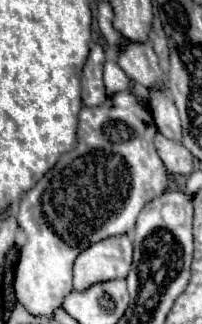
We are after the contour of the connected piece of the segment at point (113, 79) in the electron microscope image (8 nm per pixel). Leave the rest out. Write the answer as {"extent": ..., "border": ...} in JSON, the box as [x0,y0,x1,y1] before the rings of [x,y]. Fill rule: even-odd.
{"extent":[104,60,130,96],"border":[[[106,60],[106,64],[104,64],[104,84],[106,84],[106,94],[114,96],[116,92],[122,92],[122,90],[128,88],[130,78],[126,76],[126,72],[114,60]]]}

